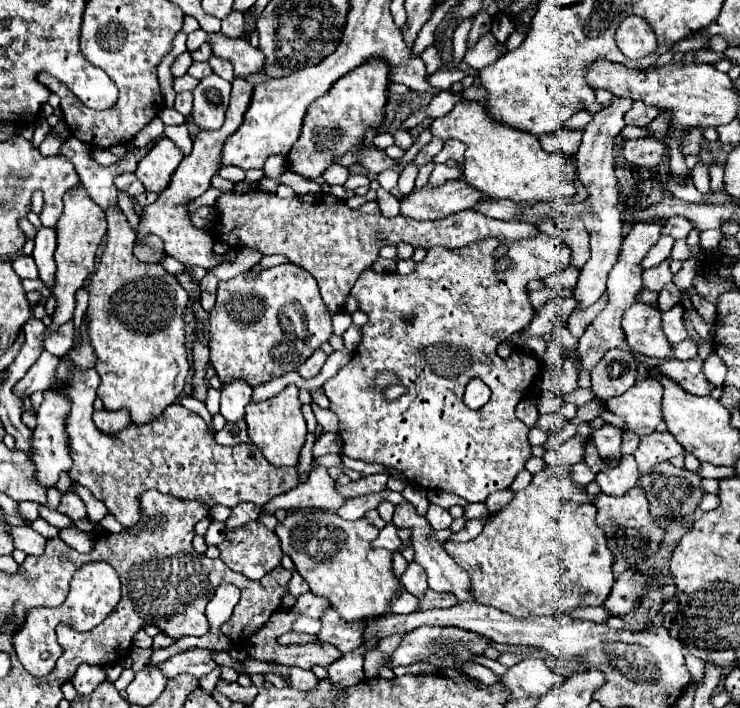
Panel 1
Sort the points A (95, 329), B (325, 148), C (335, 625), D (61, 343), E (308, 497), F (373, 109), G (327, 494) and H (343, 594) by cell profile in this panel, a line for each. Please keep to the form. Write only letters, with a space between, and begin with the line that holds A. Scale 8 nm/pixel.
A
B F
C
D
E G
H

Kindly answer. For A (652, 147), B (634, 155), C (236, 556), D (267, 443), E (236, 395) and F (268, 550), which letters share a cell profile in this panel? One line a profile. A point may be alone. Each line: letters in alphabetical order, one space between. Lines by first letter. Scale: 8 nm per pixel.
A B
C F
D
E

